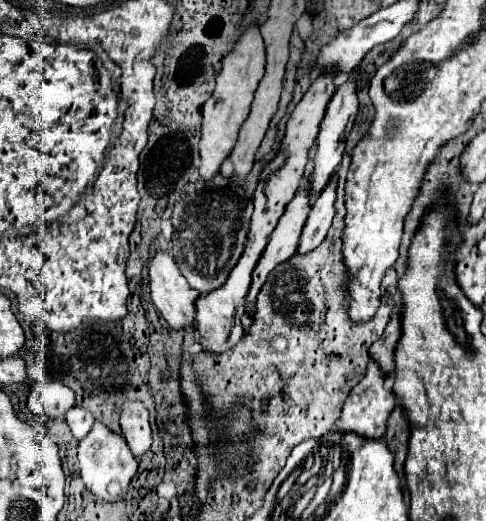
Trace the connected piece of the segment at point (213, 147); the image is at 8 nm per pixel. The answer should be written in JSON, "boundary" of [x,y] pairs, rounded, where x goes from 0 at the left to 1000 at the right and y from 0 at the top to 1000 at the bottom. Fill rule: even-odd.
{"boundary":[[[521,44],[488,75],[479,98],[459,113],[459,132],[447,144],[447,167],[438,182],[418,202],[418,263],[414,263],[414,321],[409,336],[438,344],[451,328],[459,305],[479,290],[492,248],[512,221],[512,205],[525,182],[525,171],[545,140],[545,83],[533,63],[533,44]]]}

